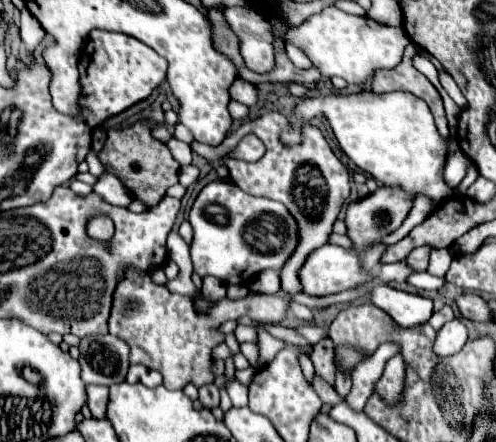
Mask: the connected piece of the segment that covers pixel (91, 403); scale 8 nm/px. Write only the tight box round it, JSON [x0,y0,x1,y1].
[87,386,109,418]

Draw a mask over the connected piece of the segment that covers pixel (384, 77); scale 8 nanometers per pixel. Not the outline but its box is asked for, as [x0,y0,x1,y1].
[373,44,449,138]

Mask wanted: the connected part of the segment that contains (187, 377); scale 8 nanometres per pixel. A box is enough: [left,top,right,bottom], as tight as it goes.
[109,270,287,390]

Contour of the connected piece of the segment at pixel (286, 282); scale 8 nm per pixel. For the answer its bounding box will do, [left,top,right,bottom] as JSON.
[191,112,351,296]

